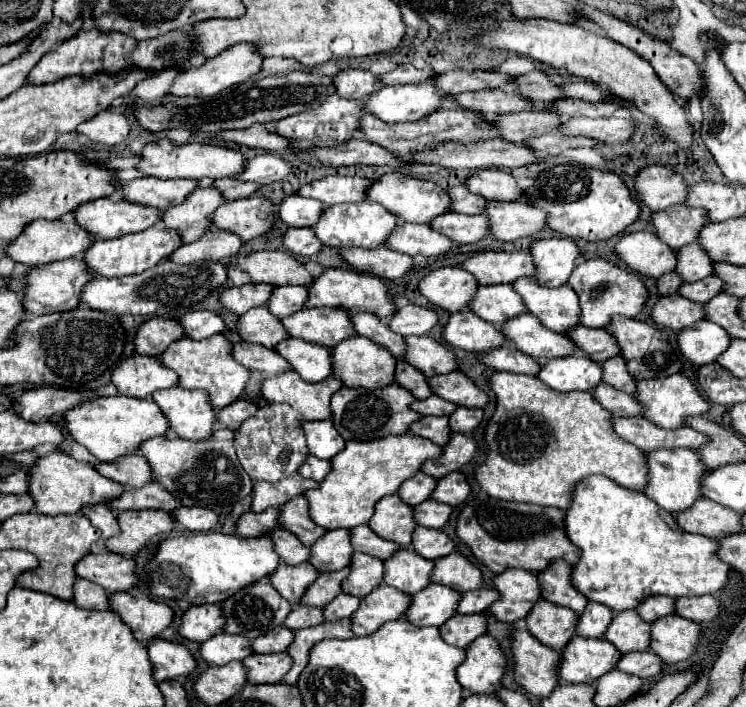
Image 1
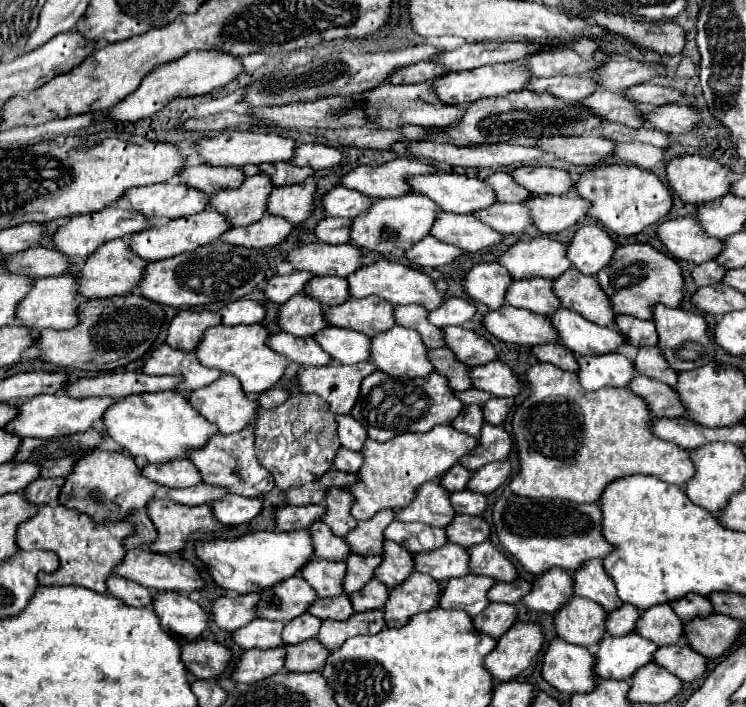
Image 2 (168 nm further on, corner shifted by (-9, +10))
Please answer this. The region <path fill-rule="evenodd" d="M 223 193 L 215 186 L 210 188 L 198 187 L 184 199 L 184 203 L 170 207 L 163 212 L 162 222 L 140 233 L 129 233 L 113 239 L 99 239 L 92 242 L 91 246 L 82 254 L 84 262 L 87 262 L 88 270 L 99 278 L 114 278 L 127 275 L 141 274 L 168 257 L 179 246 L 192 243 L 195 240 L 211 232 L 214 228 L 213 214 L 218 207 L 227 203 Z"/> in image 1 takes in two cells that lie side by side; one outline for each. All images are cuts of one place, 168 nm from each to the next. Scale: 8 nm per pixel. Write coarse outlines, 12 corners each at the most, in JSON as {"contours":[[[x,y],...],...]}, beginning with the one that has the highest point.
{"contours":[[[215,186],[198,187],[165,210],[161,224],[192,243],[213,230],[227,202]],[[161,223],[82,254],[99,278],[141,274],[185,242]]]}

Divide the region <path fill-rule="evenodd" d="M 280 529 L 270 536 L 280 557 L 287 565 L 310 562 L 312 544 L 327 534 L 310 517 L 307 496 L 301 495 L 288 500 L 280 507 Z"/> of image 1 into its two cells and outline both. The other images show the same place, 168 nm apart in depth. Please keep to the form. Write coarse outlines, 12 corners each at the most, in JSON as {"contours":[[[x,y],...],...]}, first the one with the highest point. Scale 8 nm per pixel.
{"contours":[[[294,497],[280,507],[280,528],[307,547],[328,532],[311,519],[308,499]],[[280,528],[270,536],[287,565],[310,562],[311,549]]]}

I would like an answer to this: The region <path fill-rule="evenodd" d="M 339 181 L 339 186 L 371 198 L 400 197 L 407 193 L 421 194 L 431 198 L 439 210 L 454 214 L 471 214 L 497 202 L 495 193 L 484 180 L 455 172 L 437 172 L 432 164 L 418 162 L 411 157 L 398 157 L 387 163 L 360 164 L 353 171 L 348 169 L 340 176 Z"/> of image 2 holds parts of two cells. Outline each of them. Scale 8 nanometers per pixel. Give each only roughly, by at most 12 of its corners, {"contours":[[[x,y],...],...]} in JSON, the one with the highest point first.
{"contours":[[[411,157],[360,164],[339,186],[371,198],[411,193],[405,177],[431,174]],[[455,172],[405,177],[441,211],[471,214],[496,204],[484,180]]]}

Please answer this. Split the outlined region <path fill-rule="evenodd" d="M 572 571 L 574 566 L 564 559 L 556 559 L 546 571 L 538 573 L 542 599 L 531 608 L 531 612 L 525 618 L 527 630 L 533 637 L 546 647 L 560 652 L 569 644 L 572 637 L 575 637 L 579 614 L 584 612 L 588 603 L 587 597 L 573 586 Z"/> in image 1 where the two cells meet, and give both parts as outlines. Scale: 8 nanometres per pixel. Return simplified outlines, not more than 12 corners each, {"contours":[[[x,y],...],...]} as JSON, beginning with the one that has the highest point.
{"contours":[[[556,559],[538,573],[542,598],[584,612],[588,600],[571,582],[574,566]],[[542,598],[527,630],[562,652],[576,635],[579,614]]]}

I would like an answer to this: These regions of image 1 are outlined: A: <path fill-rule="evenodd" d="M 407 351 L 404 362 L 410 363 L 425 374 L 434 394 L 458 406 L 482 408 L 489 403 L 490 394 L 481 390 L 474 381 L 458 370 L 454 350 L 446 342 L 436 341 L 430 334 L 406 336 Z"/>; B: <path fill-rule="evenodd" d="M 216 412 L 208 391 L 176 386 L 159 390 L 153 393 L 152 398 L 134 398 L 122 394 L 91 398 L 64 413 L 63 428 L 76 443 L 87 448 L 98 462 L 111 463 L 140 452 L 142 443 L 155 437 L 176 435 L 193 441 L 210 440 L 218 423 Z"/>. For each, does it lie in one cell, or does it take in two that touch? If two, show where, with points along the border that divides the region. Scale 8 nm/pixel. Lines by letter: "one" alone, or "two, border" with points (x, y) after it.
A: two, border (457, 370), (435, 374), (428, 378)
B: two, border (152, 398), (166, 417), (171, 434)

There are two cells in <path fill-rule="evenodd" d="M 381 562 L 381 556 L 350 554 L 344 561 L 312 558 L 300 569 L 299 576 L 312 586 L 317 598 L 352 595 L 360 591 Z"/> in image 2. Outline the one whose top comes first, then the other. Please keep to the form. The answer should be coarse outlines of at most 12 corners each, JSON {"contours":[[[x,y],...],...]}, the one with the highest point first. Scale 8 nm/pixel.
{"contours":[[[381,556],[345,557],[346,596],[360,591],[381,562]],[[312,558],[298,575],[317,598],[344,594],[344,561]]]}

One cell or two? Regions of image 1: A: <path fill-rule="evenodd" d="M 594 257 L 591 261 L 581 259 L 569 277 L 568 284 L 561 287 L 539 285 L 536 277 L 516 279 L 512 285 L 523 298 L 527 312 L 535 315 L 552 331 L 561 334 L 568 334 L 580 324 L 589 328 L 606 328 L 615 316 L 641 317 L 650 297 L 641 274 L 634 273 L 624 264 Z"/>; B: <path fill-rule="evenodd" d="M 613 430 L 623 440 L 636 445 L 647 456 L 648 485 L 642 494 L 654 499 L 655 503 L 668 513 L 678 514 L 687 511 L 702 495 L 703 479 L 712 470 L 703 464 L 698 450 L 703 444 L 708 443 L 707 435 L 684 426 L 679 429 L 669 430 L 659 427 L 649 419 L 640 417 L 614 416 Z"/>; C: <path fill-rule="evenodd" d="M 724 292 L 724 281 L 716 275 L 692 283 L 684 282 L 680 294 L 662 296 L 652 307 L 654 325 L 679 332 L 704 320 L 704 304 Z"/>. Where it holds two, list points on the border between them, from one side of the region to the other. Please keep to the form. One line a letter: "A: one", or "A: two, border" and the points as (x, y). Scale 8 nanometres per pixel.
A: two, border (567, 284), (578, 297), (580, 323)
B: two, border (697, 450), (690, 447), (660, 447), (646, 453)
C: two, border (679, 294), (691, 299), (703, 304)

